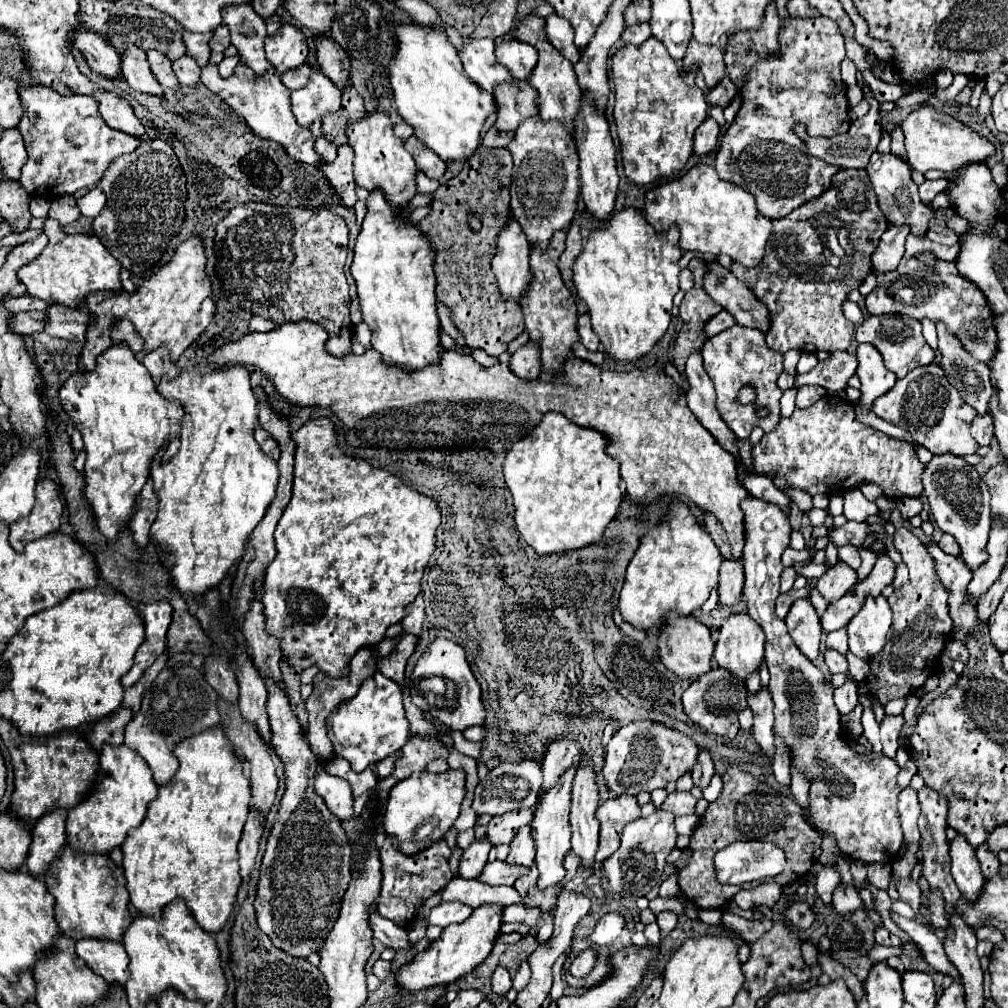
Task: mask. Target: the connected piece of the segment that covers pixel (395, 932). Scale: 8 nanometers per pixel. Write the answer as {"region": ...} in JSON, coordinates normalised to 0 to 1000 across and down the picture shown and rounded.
{"region":[[[369,904],[369,924],[371,924],[371,930],[381,936],[383,939],[387,941],[407,941],[409,936],[405,932],[405,926],[399,922],[399,920],[393,920],[389,914],[381,912],[379,908],[375,908],[373,904]]]}

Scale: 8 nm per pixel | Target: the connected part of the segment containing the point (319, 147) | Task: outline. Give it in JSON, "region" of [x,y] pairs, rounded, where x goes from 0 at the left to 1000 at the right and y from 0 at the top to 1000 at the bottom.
{"region":[[[321,136],[313,138],[313,152],[317,152],[321,160],[329,160],[333,156],[333,148],[335,148],[333,142],[329,142],[325,138],[321,138]]]}

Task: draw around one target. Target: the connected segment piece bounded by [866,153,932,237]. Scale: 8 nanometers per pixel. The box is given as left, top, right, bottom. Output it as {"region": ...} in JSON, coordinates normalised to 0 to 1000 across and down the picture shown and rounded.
{"region":[[[865,152],[863,162],[859,166],[861,176],[865,180],[865,186],[871,193],[871,201],[875,211],[879,213],[883,223],[901,223],[903,225],[903,233],[909,235],[919,235],[919,227],[921,227],[921,217],[925,215],[925,207],[921,207],[913,195],[911,195],[911,186],[907,184],[903,172],[905,168],[901,166],[899,160],[895,160],[889,154],[873,154],[873,152]]]}

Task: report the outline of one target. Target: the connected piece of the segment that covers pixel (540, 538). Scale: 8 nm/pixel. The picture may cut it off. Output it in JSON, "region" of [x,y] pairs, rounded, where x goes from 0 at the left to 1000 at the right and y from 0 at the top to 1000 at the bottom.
{"region":[[[550,408],[540,410],[538,418],[526,428],[526,432],[506,443],[498,459],[498,467],[512,503],[512,525],[534,551],[575,545],[593,539],[597,535],[599,523],[609,515],[619,493],[615,481],[615,459],[601,449],[601,436],[593,428],[575,424],[558,410]]]}

